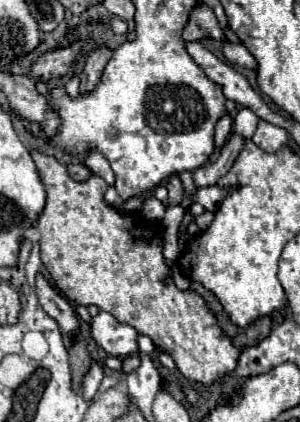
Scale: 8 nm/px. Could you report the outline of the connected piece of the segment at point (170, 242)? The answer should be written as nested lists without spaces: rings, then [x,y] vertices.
[[[167,207],[167,213],[163,217],[163,239],[165,239],[165,259],[171,265],[173,259],[177,259],[177,229],[185,217],[183,207]]]

